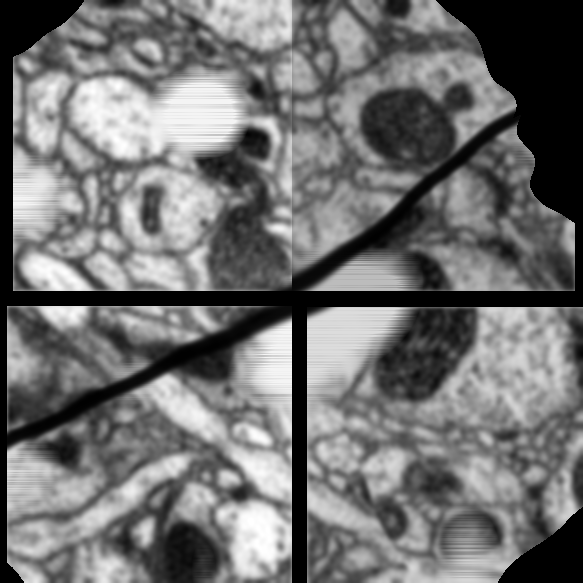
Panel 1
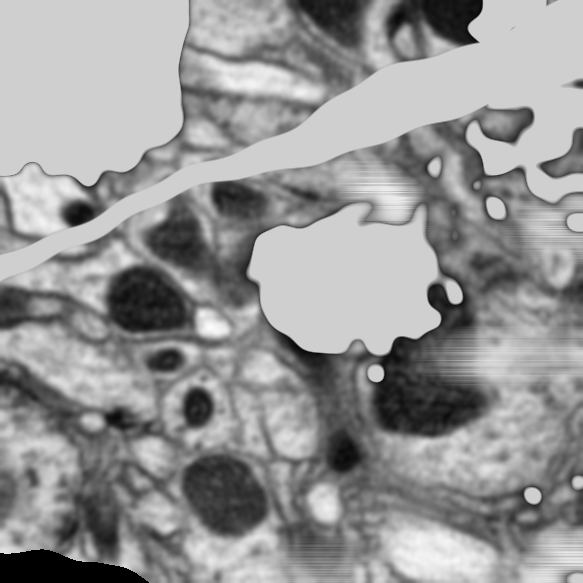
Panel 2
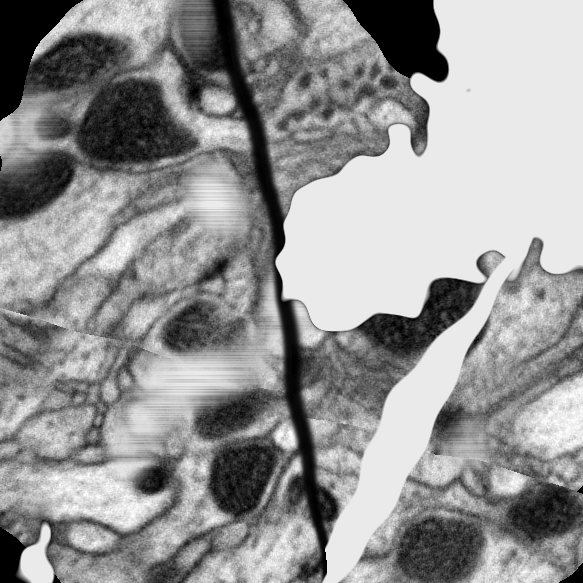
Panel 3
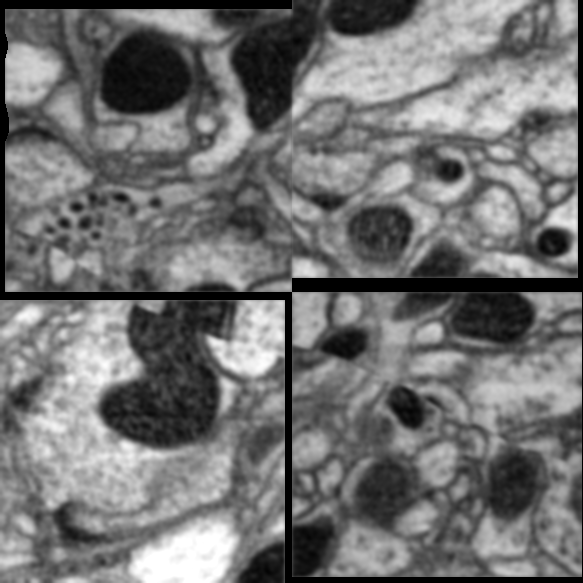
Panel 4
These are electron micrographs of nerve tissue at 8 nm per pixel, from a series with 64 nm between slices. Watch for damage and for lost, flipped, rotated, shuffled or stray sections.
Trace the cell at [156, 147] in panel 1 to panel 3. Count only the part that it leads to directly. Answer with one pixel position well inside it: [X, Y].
[121, 493]

